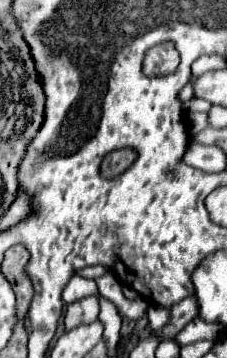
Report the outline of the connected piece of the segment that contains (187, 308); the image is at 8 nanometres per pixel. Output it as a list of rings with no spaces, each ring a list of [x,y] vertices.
[[[194,295],[186,297],[178,305],[174,305],[170,309],[170,313],[172,313],[170,325],[166,325],[164,329],[160,329],[160,337],[162,339],[174,339],[198,315],[198,303],[196,303]]]

